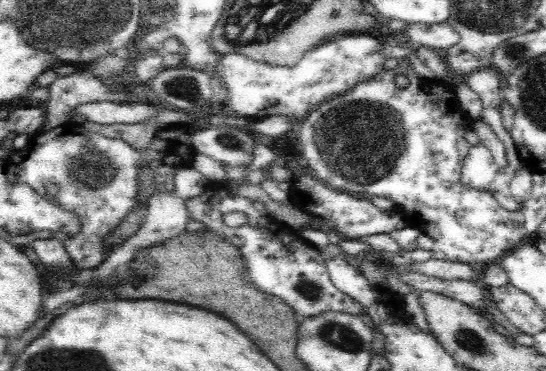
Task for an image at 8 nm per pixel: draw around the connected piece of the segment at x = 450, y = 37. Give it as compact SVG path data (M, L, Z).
M447 21L436 23L436 24L422 24L422 23L412 23L407 27L405 25L402 26L406 30L406 36L408 36L409 45L418 48L420 46L430 46L430 48L439 51L446 50L446 47L452 46L459 41L459 34L447 23Z

